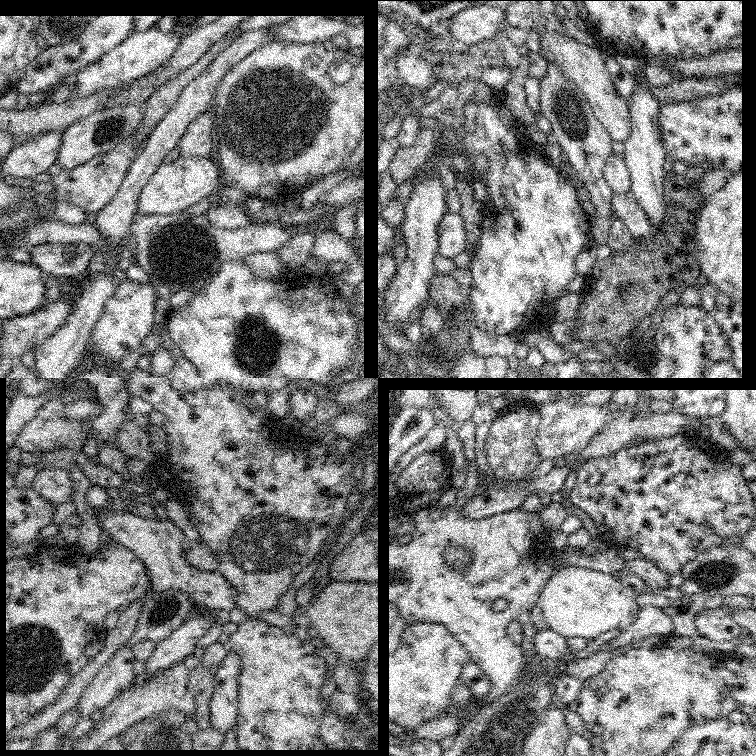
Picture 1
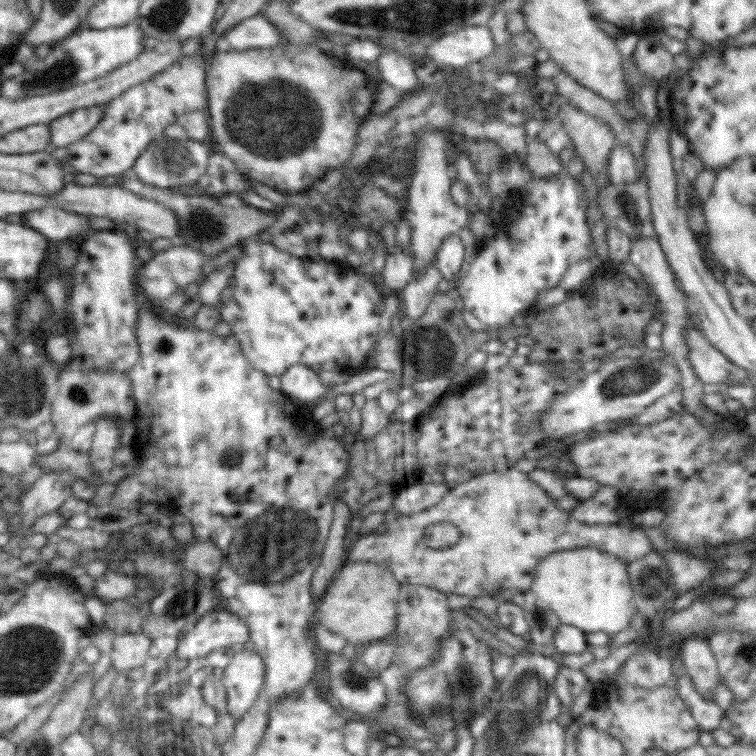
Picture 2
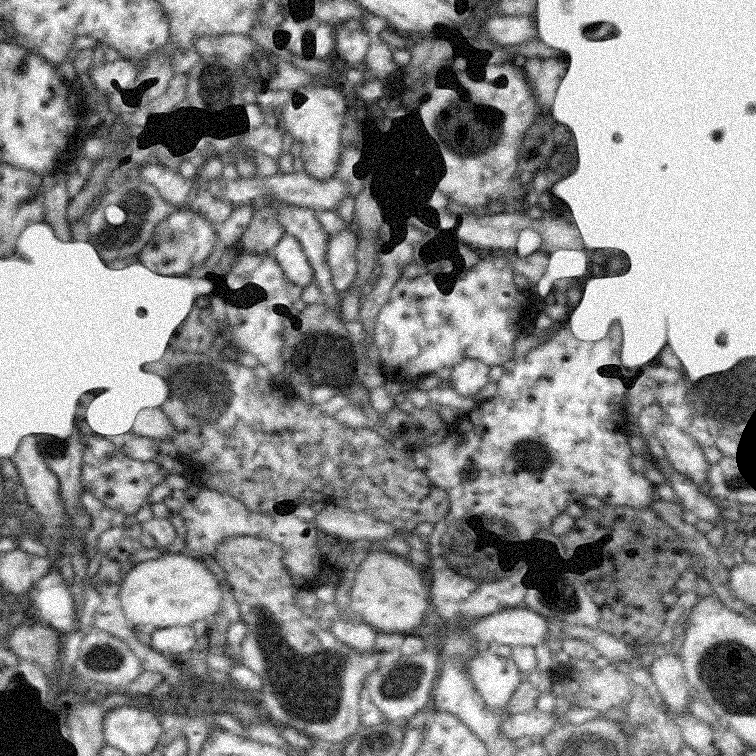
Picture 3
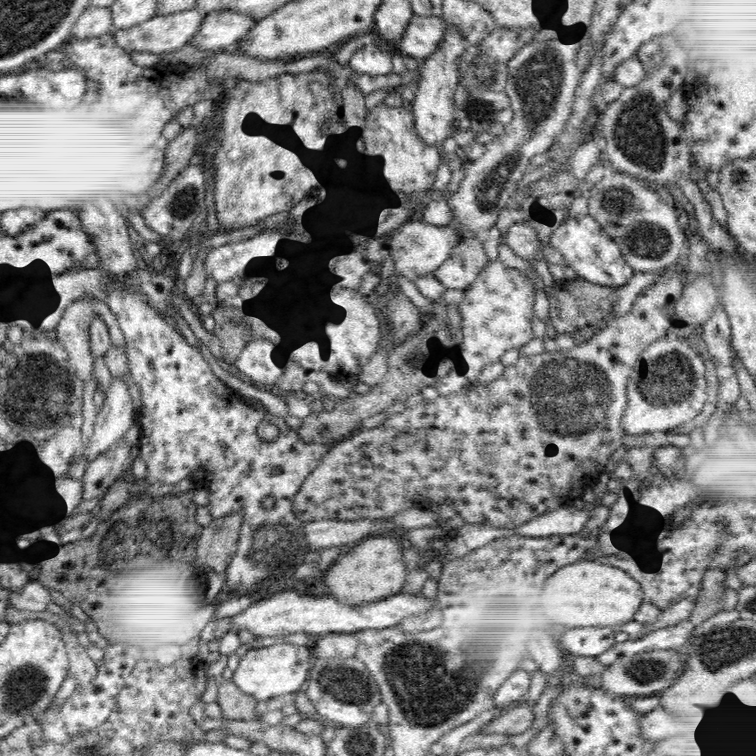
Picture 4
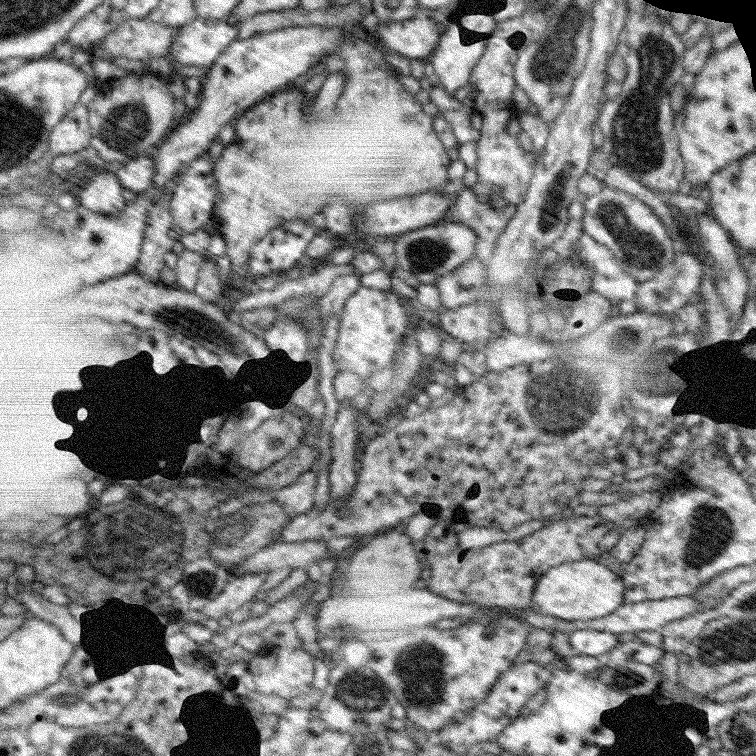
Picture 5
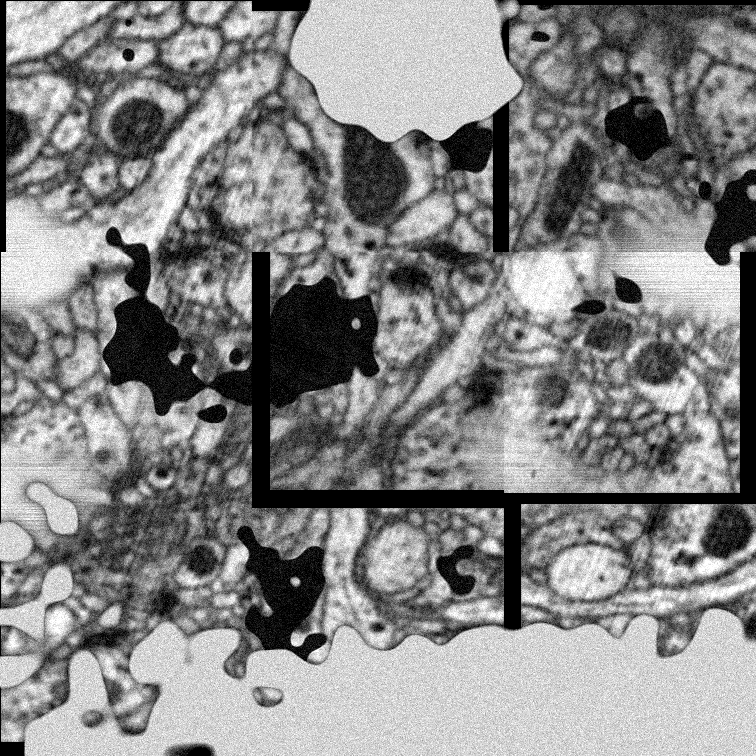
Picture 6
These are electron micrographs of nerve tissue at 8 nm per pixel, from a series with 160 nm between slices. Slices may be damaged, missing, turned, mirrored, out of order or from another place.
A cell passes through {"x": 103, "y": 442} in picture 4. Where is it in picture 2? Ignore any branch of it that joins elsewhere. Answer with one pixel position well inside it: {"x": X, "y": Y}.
{"x": 54, "y": 489}

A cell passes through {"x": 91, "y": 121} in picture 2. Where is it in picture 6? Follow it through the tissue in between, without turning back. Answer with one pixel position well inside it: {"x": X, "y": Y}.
{"x": 75, "y": 127}

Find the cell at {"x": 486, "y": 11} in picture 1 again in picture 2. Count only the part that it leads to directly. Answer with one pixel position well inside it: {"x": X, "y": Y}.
{"x": 463, "y": 47}

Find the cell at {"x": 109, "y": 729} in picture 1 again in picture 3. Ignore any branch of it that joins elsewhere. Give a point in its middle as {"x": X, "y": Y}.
{"x": 536, "y": 724}

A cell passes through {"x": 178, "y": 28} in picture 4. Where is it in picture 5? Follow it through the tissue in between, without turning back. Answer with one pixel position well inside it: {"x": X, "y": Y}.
{"x": 136, "y": 39}

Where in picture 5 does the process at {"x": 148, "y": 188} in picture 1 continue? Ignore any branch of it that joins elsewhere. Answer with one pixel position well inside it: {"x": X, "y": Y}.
{"x": 139, "y": 175}

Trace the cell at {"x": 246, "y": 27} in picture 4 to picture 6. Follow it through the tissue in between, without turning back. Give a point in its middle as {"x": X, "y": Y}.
{"x": 194, "y": 50}

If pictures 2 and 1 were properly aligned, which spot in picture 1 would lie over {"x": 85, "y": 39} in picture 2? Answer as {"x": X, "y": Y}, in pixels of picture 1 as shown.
{"x": 90, "y": 63}

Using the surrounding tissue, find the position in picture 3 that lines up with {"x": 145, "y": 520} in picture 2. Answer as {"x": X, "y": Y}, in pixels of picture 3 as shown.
{"x": 614, "y": 514}

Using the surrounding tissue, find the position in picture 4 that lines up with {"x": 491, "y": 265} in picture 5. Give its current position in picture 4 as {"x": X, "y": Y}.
{"x": 492, "y": 259}

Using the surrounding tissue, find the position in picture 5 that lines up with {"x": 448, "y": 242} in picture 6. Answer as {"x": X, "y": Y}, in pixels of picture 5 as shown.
{"x": 459, "y": 231}

